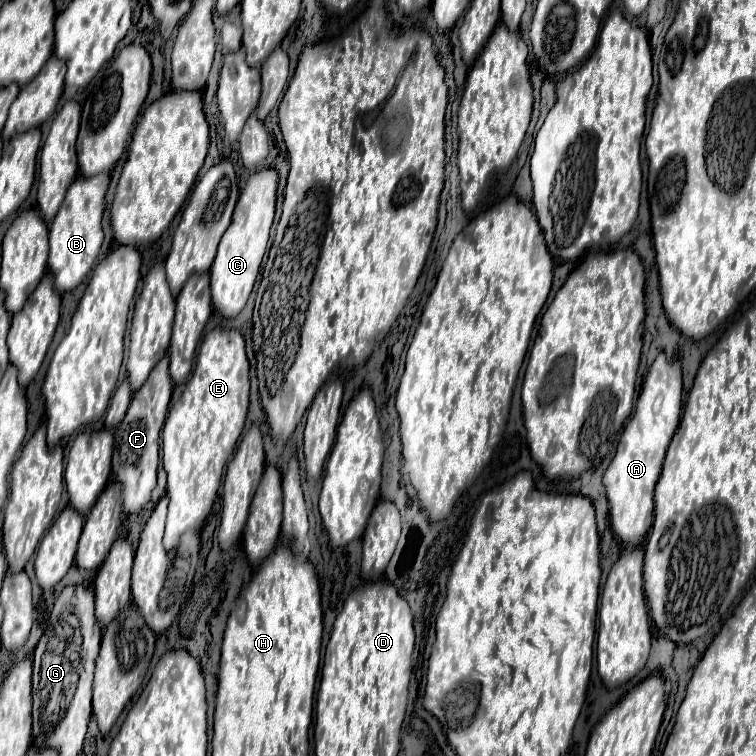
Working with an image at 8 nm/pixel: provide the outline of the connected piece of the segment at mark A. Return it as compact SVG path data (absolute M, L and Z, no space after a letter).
M660 353L642 383L634 413L626 423L616 447L616 455L604 473L606 497L610 503L610 525L614 533L630 547L638 547L640 543L644 543L646 533L652 527L654 485L658 481L670 439L680 423L680 413L682 413L680 361L678 357L668 359L664 353Z

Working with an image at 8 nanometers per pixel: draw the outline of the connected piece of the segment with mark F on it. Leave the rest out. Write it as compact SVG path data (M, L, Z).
M164 355L158 361L158 365L150 371L146 383L134 393L126 417L116 429L116 451L112 459L112 471L116 481L122 483L122 499L126 513L138 513L150 501L150 493L156 487L158 433L165 423L170 395L172 395L172 381L168 375L168 355Z

